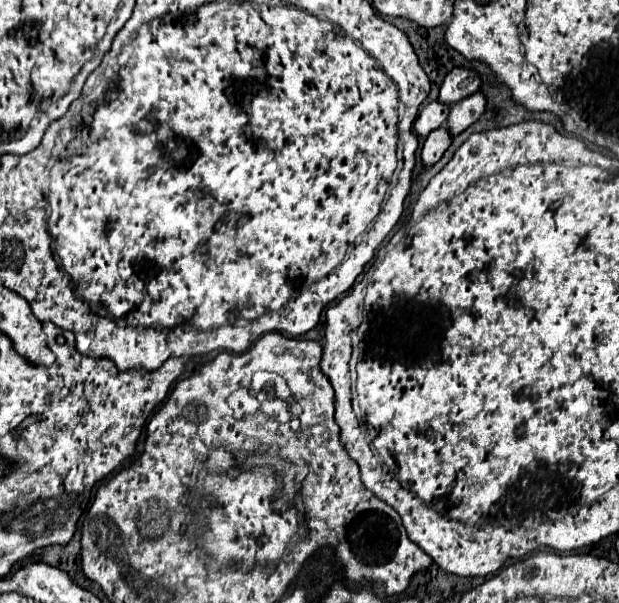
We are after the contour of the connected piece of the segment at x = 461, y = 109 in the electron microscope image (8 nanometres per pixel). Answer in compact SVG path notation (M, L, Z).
M474 93L474 97L466 97L466 101L458 101L458 105L452 107L450 117L448 117L448 131L452 137L460 135L466 131L470 125L474 125L486 107L486 97L484 93Z

